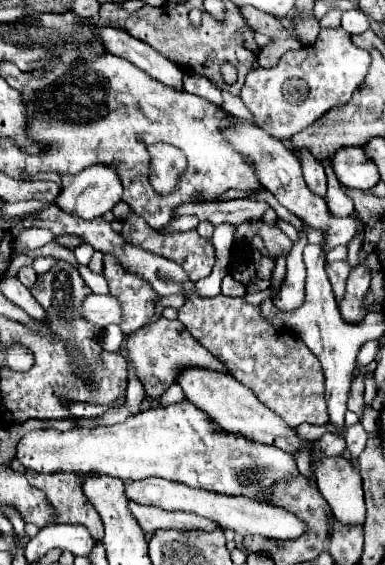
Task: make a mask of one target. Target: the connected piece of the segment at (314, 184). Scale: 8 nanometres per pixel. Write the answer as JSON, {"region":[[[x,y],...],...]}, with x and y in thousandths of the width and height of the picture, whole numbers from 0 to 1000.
{"region":[[[727,246],[727,250],[738,253],[743,264],[753,264],[764,274],[774,274],[800,335],[810,335],[810,342],[821,342],[826,349],[842,349],[847,345],[847,306],[842,306],[831,285],[816,281],[816,274],[800,264],[764,257],[753,246]]]}

